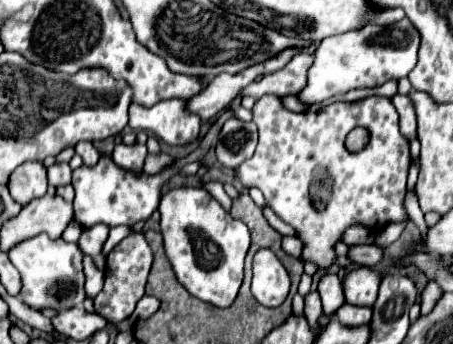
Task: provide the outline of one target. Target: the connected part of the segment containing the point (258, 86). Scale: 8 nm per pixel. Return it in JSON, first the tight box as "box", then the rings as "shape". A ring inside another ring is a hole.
{"box":[238,51,312,99],"shape":[[[306,51],[298,53],[284,69],[256,79],[248,87],[244,87],[238,95],[254,99],[260,99],[264,95],[276,95],[276,97],[296,95],[296,91],[300,91],[300,87],[304,87],[306,83],[306,71],[310,65],[312,65],[312,55]]]}

